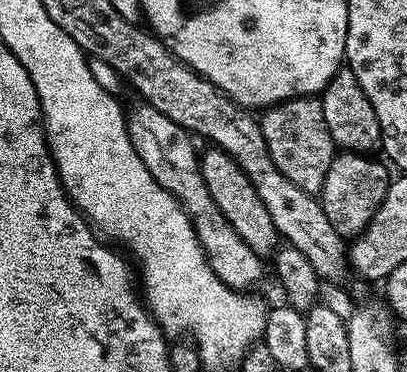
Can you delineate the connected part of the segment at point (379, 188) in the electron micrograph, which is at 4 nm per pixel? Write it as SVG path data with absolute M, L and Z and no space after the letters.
M352 153L334 154L319 198L323 205L323 213L327 213L331 225L335 225L342 237L360 235L371 221L371 217L375 217L391 182L388 170L390 171L390 168L377 157Z

